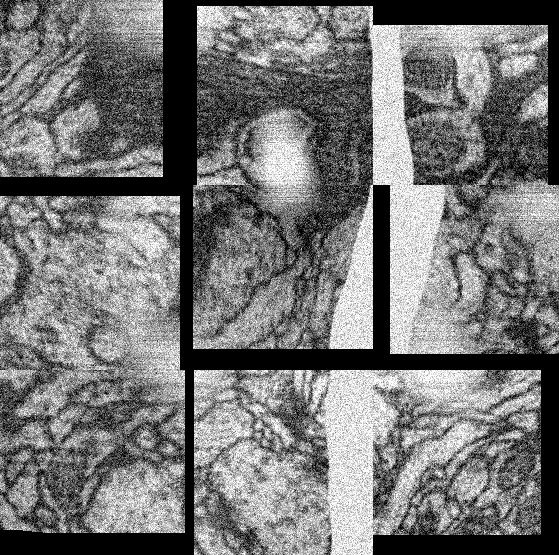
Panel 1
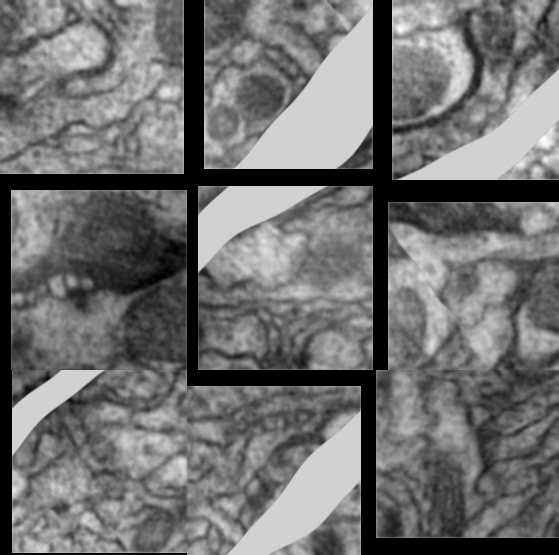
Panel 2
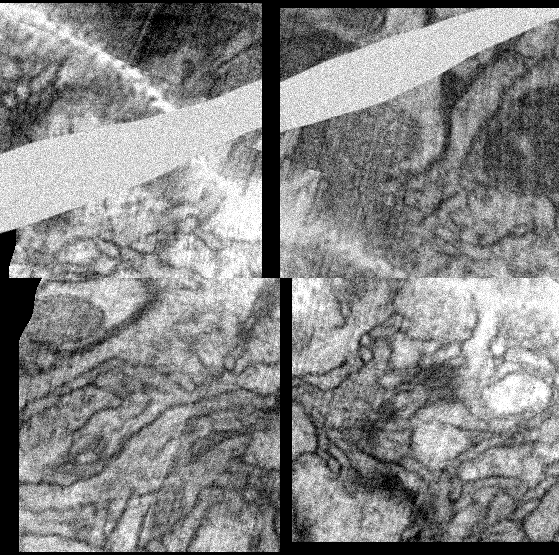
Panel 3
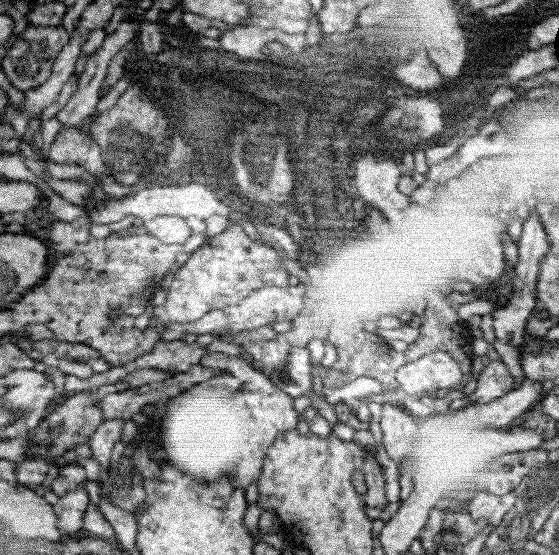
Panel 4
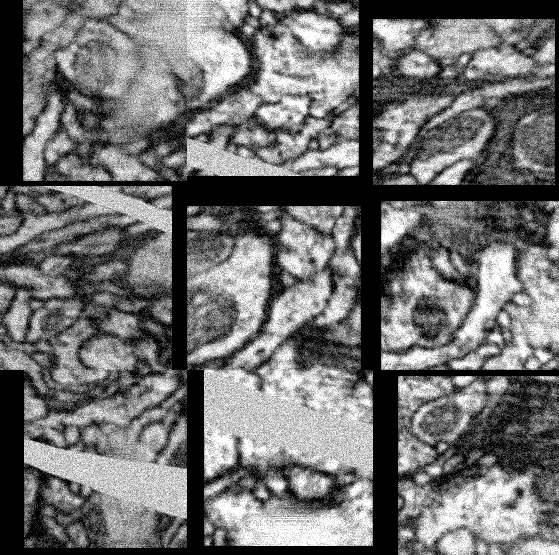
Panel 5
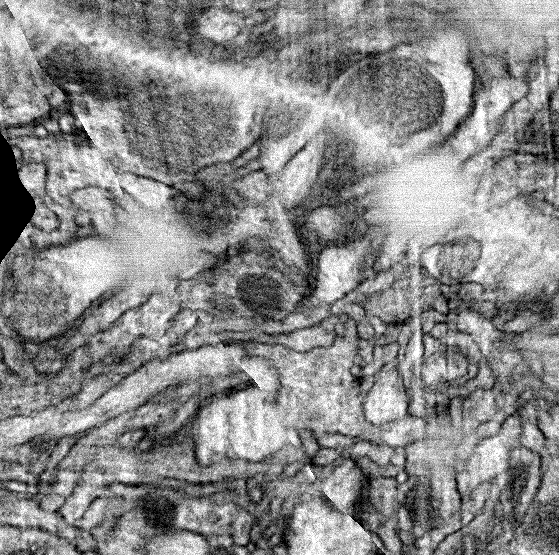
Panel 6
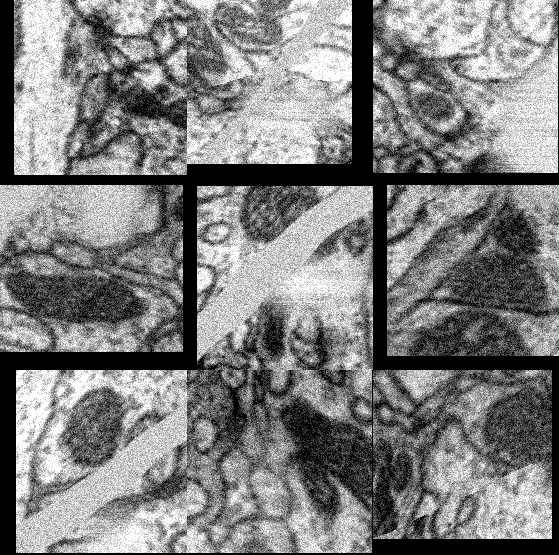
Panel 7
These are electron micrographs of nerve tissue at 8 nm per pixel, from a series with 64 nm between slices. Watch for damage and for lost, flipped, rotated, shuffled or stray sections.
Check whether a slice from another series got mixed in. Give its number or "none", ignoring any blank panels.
7

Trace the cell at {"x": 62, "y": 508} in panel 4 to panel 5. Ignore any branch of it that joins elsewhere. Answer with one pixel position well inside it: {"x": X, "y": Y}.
{"x": 15, "y": 320}

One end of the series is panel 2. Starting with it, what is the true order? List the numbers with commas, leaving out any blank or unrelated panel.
2, 6, 5, 3, 1, 4

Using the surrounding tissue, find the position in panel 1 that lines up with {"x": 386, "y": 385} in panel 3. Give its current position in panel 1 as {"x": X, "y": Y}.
{"x": 305, "y": 344}

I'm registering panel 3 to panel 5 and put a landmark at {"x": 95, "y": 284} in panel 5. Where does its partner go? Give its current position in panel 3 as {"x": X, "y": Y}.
{"x": 215, "y": 463}

